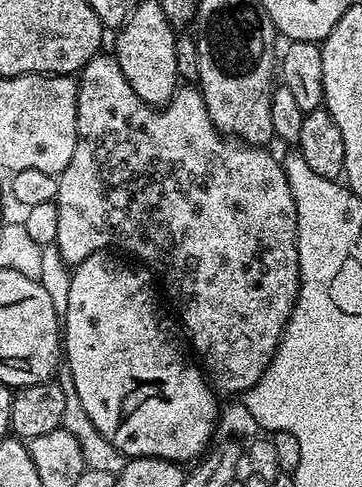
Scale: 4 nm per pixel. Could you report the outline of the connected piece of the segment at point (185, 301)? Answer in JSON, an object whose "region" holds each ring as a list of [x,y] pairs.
{"region":[[[99,54],[93,56],[89,62],[82,68],[80,75],[77,77],[78,82],[78,101],[76,102],[76,150],[72,154],[72,162],[68,162],[68,166],[64,166],[64,170],[58,176],[58,217],[56,218],[56,238],[54,239],[54,244],[56,248],[59,248],[63,252],[62,260],[69,266],[76,266],[80,262],[84,262],[84,258],[88,258],[94,252],[100,252],[103,250],[118,250],[114,248],[123,248],[130,257],[135,261],[141,262],[155,277],[158,276],[162,279],[161,287],[164,289],[166,287],[166,292],[168,295],[174,299],[174,304],[178,307],[177,319],[180,321],[182,319],[181,327],[184,329],[186,327],[185,335],[188,337],[190,335],[190,340],[194,343],[194,348],[198,351],[197,359],[200,361],[201,367],[205,369],[208,373],[209,379],[213,381],[216,385],[217,391],[219,393],[227,392],[228,395],[234,396],[239,392],[239,394],[245,394],[250,391],[251,386],[256,382],[260,382],[260,378],[264,374],[264,370],[268,370],[268,366],[272,362],[272,358],[276,354],[278,349],[278,343],[282,341],[282,335],[286,329],[286,323],[288,318],[292,314],[294,309],[294,303],[298,297],[298,291],[300,290],[300,266],[298,265],[298,219],[296,218],[296,202],[292,202],[292,190],[288,190],[288,178],[286,177],[286,169],[277,160],[272,153],[266,152],[265,147],[262,146],[251,146],[239,142],[234,138],[227,138],[222,135],[221,132],[216,130],[216,126],[212,122],[212,118],[208,118],[208,106],[204,102],[201,91],[194,86],[182,86],[179,87],[178,91],[175,92],[174,97],[172,97],[167,104],[162,107],[154,107],[145,104],[141,98],[136,94],[136,90],[132,90],[132,86],[128,86],[128,82],[124,78],[124,74],[120,70],[118,61],[114,59],[113,55],[110,54]]]}

